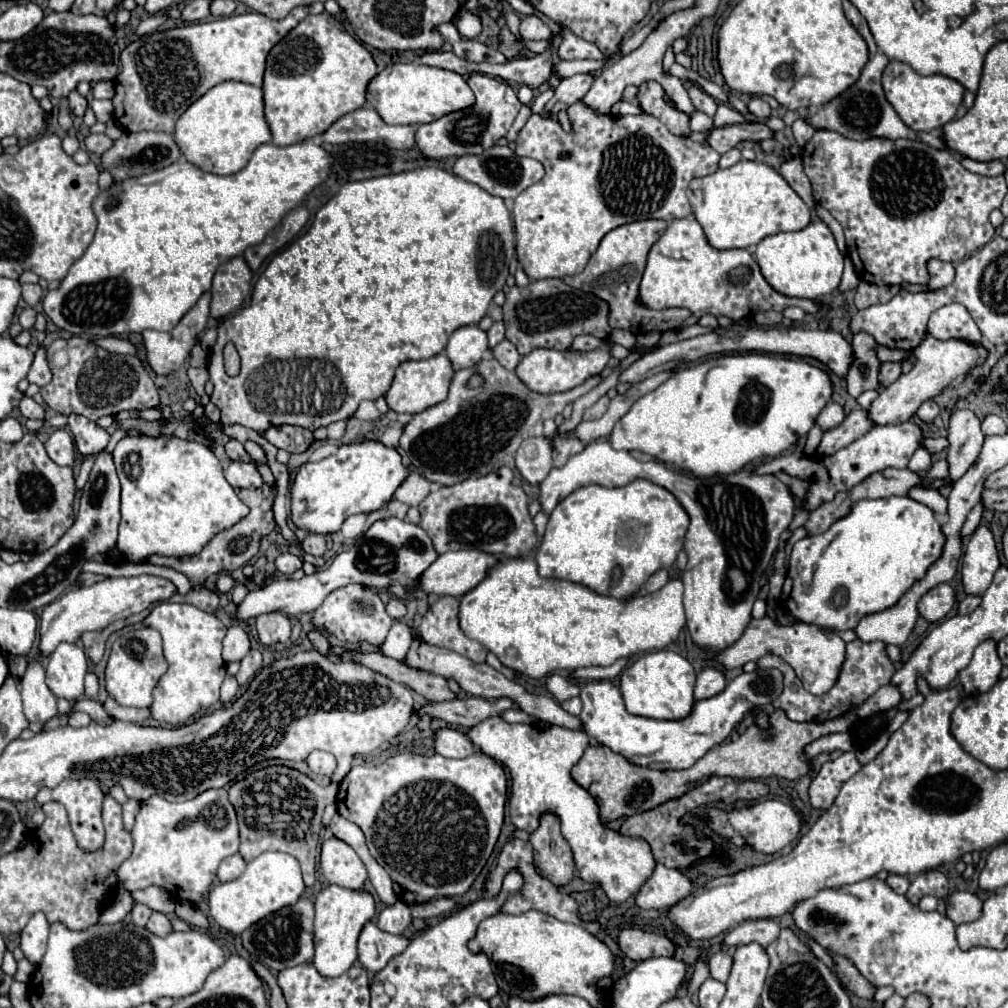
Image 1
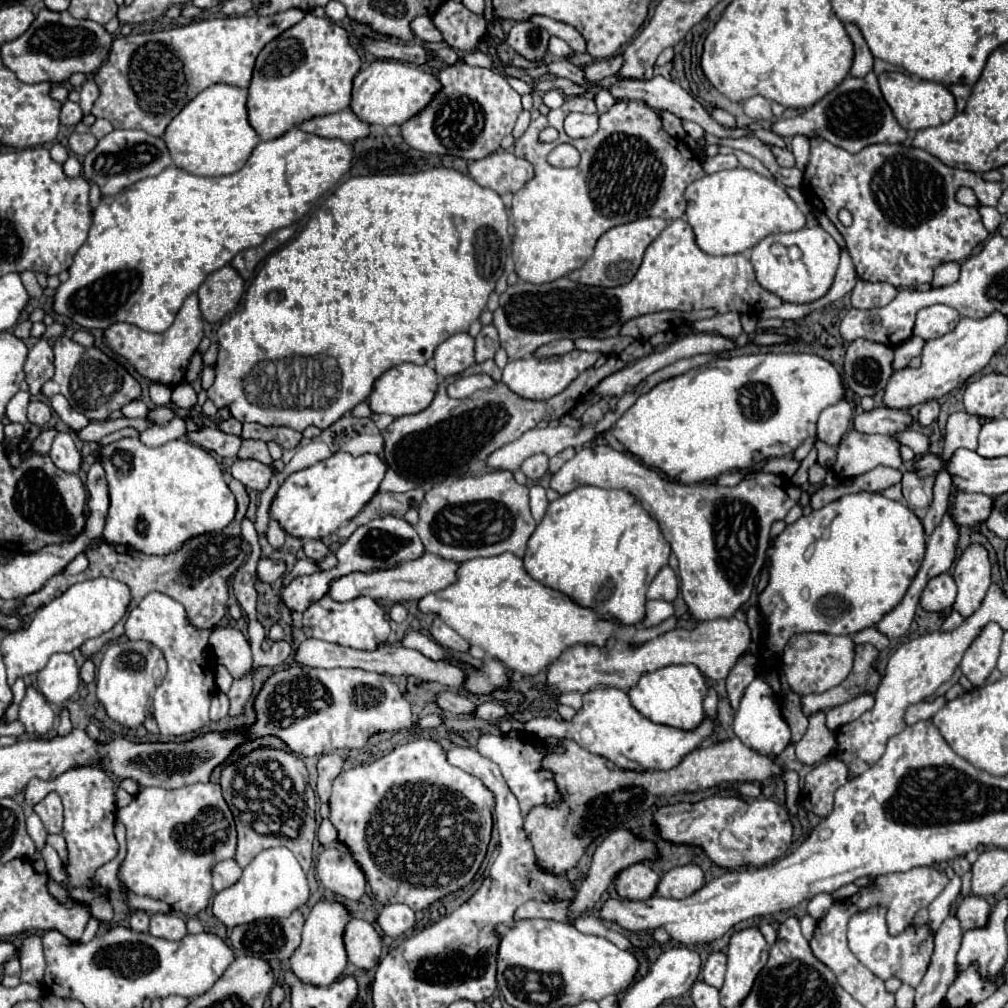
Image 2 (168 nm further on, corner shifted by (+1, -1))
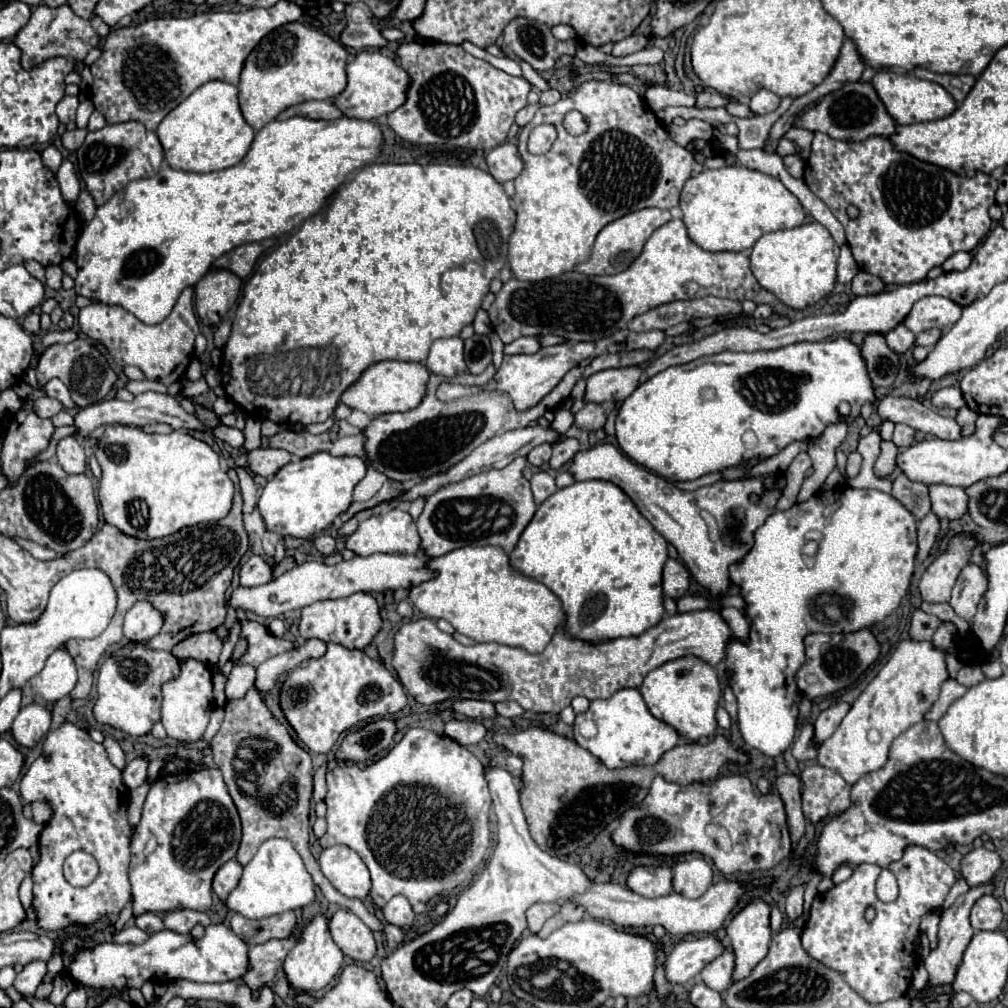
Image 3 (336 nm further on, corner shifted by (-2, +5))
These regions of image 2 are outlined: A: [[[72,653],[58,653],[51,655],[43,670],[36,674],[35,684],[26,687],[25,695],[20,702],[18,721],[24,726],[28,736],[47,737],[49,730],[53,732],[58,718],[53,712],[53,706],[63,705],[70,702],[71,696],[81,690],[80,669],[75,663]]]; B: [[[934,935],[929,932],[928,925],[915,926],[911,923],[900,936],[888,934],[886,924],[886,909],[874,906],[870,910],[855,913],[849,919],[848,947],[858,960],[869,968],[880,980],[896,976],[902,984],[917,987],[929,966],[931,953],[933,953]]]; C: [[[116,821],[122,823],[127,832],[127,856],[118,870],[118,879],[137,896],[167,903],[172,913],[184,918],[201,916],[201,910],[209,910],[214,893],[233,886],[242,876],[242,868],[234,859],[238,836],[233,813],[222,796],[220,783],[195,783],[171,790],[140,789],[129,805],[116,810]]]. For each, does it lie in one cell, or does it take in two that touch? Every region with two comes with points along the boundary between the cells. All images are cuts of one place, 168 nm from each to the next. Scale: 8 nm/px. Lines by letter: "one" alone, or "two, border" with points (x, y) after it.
A: two, border (34, 684), (35, 688), (52, 706)
B: one
C: two, border (233, 859), (222, 859), (212, 868), (211, 888), (214, 892)

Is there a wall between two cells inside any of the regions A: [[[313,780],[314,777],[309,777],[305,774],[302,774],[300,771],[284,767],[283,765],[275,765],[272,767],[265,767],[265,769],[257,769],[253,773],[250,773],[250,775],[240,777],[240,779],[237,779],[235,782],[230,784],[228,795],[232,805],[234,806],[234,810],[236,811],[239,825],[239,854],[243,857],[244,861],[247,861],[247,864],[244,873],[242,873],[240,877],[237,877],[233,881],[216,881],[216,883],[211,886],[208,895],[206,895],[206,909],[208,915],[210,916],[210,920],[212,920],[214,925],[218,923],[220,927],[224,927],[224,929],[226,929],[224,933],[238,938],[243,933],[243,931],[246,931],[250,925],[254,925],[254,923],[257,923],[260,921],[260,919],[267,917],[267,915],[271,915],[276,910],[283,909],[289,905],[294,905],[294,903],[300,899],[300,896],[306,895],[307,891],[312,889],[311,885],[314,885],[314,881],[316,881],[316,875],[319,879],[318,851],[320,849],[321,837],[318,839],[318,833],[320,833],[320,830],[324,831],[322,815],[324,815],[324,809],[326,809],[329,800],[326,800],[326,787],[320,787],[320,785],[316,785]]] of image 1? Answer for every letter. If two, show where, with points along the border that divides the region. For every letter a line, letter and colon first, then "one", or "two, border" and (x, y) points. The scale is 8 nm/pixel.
A: two, border (247, 862), (267, 850), (287, 852), (297, 861), (302, 881), (308, 889)

